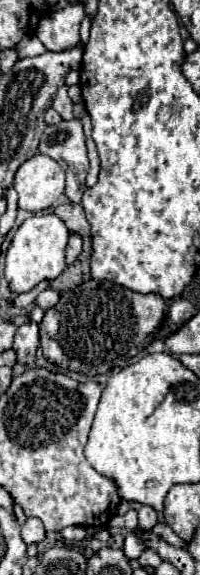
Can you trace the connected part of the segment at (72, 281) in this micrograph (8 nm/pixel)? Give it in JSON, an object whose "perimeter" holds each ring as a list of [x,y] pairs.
{"perimeter":[[[83,239],[83,253],[81,253],[81,257],[73,265],[69,265],[57,279],[53,279],[51,287],[61,293],[61,291],[75,289],[83,281],[87,281],[89,279],[89,257],[91,257],[91,241]]]}

